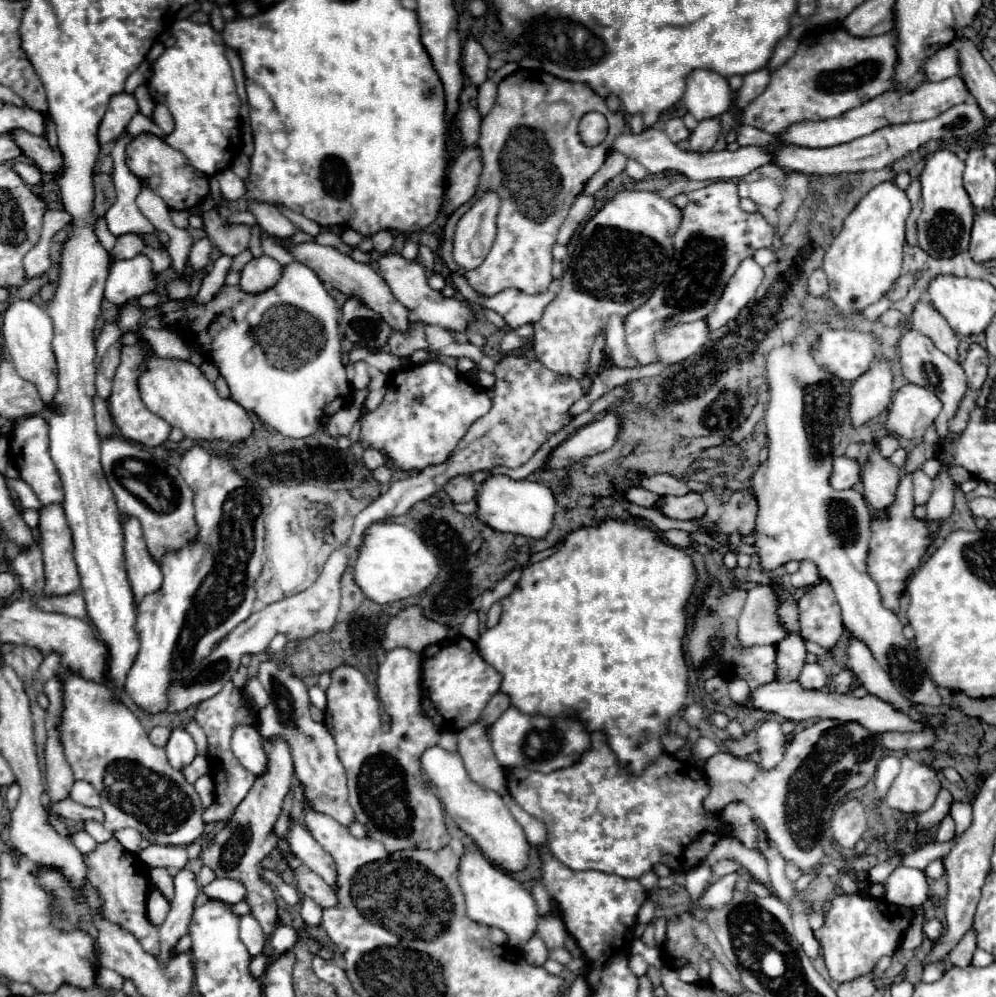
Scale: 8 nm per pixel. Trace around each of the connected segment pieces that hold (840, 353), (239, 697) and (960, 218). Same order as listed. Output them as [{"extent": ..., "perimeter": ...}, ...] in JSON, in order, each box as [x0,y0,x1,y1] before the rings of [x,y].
[{"extent":[815,328,879,382],"perimeter":[[[851,328],[821,330],[815,362],[833,378],[853,382],[869,368],[877,348],[879,344],[873,334],[861,334]]]},{"extent":[195,682,257,824],"perimeter":[[[227,682],[219,694],[215,694],[213,698],[203,700],[197,706],[195,720],[205,730],[207,738],[209,738],[209,756],[207,756],[207,760],[209,760],[209,776],[215,782],[215,802],[203,812],[203,822],[205,824],[211,824],[211,822],[217,822],[217,820],[231,818],[231,814],[237,808],[237,804],[245,798],[247,790],[253,786],[255,774],[243,770],[243,766],[239,764],[239,760],[233,756],[229,742],[231,742],[233,728],[237,724],[255,724],[257,718],[249,710],[249,706],[245,706],[243,694],[235,690],[233,682]]]},{"extent":[917,150,975,258],"perimeter":[[[937,150],[931,158],[927,158],[925,168],[921,172],[923,210],[917,224],[919,248],[933,258],[951,258],[959,252],[965,252],[969,246],[975,208],[963,188],[963,170],[965,164],[953,152]]]}]

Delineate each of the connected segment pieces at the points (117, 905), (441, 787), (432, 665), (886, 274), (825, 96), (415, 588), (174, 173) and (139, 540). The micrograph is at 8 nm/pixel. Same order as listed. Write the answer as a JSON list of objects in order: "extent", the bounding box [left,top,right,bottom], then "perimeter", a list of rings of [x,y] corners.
[{"extent":[83,840,159,956],"perimeter":[[[117,840],[97,844],[97,848],[91,854],[83,854],[83,858],[87,858],[87,878],[103,900],[99,910],[101,916],[135,934],[145,952],[159,956],[159,928],[149,922],[145,904],[149,892],[149,868],[145,868],[145,864],[135,854],[129,854]]]},{"extent":[421,746,531,874],"perimeter":[[[439,746],[427,748],[421,756],[421,768],[429,782],[437,788],[437,796],[443,802],[447,814],[455,818],[455,824],[477,844],[477,848],[483,852],[487,860],[491,860],[507,874],[521,872],[529,866],[531,846],[523,834],[523,828],[515,822],[499,794],[483,790],[481,786],[475,786],[475,782],[469,780],[459,754],[447,752]]]},{"extent":[421,635,501,732],"perimeter":[[[461,635],[427,647],[421,654],[421,664],[421,710],[439,732],[459,732],[479,722],[487,702],[501,686],[501,674],[481,658],[471,640]]]},{"extent":[823,180,911,310],"perimeter":[[[895,180],[869,190],[843,222],[843,230],[825,254],[823,270],[829,278],[829,300],[839,310],[863,310],[891,290],[899,278],[905,244],[905,220],[911,212],[907,194]]]},{"extent":[743,28,897,134],"perimeter":[[[843,28],[805,36],[791,60],[771,74],[771,82],[745,110],[743,124],[769,134],[781,134],[797,122],[837,118],[843,112],[893,88],[893,66],[897,60],[895,34],[855,38]]]},{"extent":[353,522,437,604],"perimeter":[[[375,522],[365,530],[363,546],[357,552],[357,562],[353,566],[355,584],[375,604],[389,604],[423,592],[435,580],[437,572],[437,558],[421,536],[395,522]]]},{"extent":[127,134,209,210],"perimeter":[[[141,134],[127,146],[127,166],[137,178],[147,178],[157,196],[173,210],[191,210],[199,206],[209,196],[209,178],[203,172],[197,172],[187,158],[171,148],[163,138],[153,134]]]},{"extent":[123,518,163,604],"perimeter":[[[125,518],[123,534],[125,534],[127,580],[129,580],[129,586],[133,590],[135,602],[139,604],[147,594],[161,590],[163,574],[161,574],[159,564],[149,556],[141,526],[135,518]]]}]

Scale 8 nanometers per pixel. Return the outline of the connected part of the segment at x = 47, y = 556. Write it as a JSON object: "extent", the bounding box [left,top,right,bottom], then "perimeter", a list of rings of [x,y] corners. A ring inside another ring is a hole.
{"extent":[39,504,79,596],"perimeter":[[[61,504],[43,506],[39,510],[39,546],[45,564],[45,596],[65,596],[79,590],[79,574],[73,558],[73,540]]]}

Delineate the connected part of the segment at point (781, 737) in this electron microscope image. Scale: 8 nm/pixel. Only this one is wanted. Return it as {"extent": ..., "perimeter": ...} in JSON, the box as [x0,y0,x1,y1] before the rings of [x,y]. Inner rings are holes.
{"extent":[757,720,787,770],"perimeter":[[[775,720],[763,722],[757,728],[757,744],[759,744],[759,764],[765,770],[775,768],[783,760],[783,748],[785,748],[787,736],[781,730],[781,724]]]}

